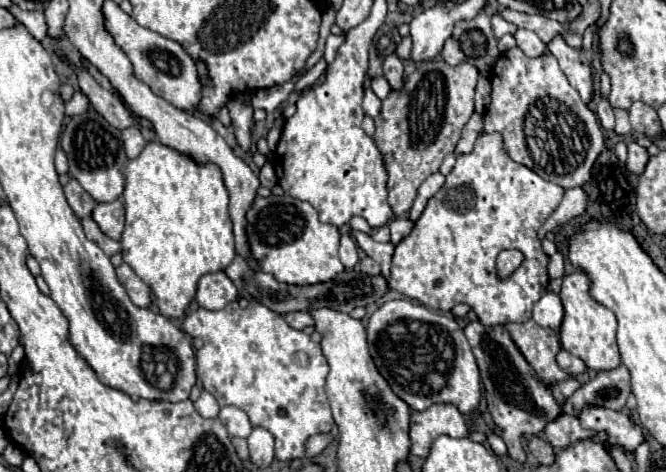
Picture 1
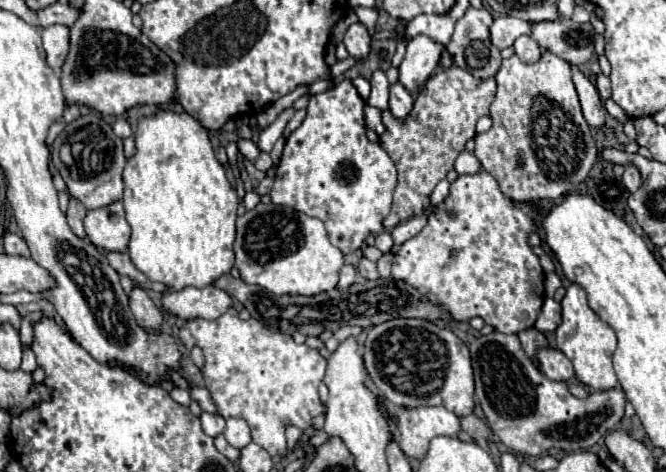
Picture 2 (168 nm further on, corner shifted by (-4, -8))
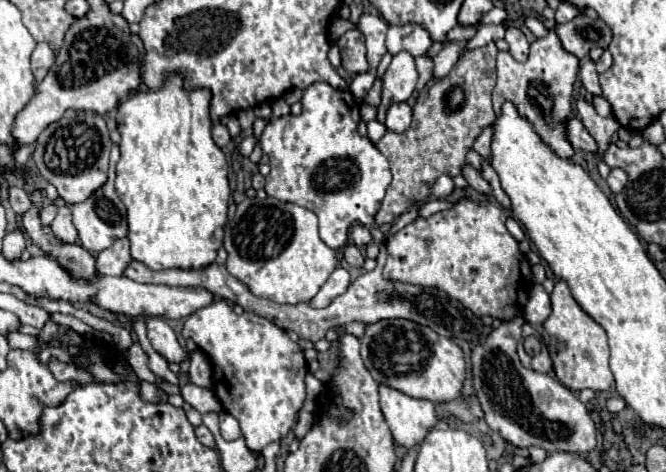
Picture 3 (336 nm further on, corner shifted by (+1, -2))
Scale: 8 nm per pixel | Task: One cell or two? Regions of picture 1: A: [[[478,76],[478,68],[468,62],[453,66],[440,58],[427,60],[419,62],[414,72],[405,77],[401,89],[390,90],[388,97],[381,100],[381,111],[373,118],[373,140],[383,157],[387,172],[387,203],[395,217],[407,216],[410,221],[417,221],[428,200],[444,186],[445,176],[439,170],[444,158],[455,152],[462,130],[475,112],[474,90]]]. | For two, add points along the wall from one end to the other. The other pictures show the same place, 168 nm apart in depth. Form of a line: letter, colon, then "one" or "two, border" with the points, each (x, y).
A: two, border (438, 172), (430, 174), (419, 185), (407, 215)

